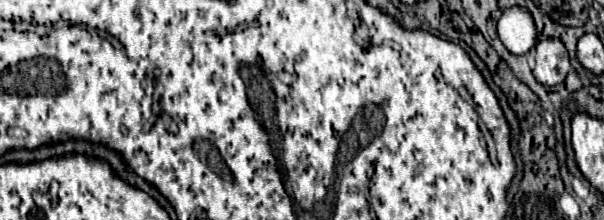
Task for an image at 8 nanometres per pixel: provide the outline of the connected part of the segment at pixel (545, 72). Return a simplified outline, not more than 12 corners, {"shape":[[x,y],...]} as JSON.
{"shape":[[560,40],[536,44],[534,76],[562,84],[570,56]]}

